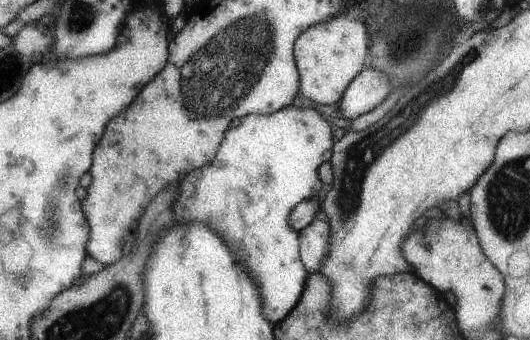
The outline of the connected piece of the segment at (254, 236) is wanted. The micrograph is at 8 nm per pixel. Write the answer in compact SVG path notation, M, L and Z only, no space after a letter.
M283 107L282 110L275 111L271 115L246 115L240 118L239 125L232 127L225 131L225 137L221 141L221 145L218 147L217 154L213 158L211 163L201 167L201 169L190 171L185 177L181 178L179 189L177 189L177 203L173 203L173 215L177 221L199 221L201 225L205 223L211 231L215 232L215 235L219 233L219 237L227 239L227 245L239 253L239 261L249 269L250 275L253 276L253 280L258 284L259 291L262 294L262 311L263 315L266 316L272 324L279 323L281 319L285 318L294 306L297 305L298 299L302 295L302 291L305 289L306 279L309 277L307 270L303 267L301 256L299 255L300 250L300 236L297 231L294 231L290 227L290 214L292 213L295 206L299 202L305 199L310 199L317 195L317 191L321 189L321 183L317 179L317 167L321 166L323 162L330 161L329 149L331 145L334 145L331 141L331 127L329 123L323 119L323 115L319 111L315 111L313 108L302 108L295 109L295 107Z

